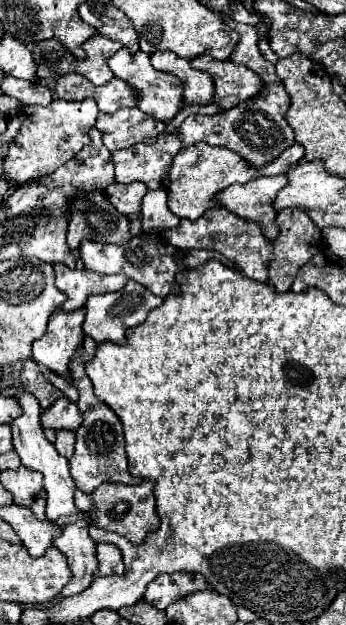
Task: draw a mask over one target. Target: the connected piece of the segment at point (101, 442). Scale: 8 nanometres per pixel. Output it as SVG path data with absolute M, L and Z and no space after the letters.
M82 349L76 353L76 359L72 363L72 383L80 391L78 407L82 411L82 425L76 429L76 453L70 459L70 471L76 481L76 487L84 493L92 493L96 487L100 487L104 481L116 481L126 479L126 485L138 485L140 479L132 477L126 463L126 451L124 451L124 433L122 423L112 413L112 409L100 401L92 391L92 381L84 373L84 363L88 361L88 355L82 355Z

